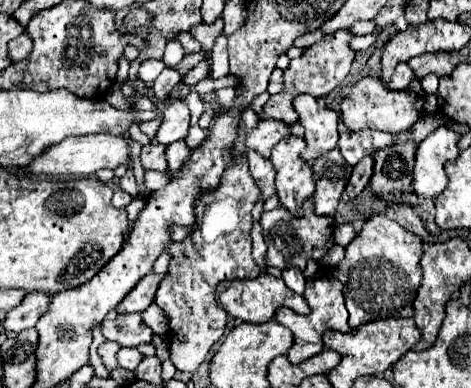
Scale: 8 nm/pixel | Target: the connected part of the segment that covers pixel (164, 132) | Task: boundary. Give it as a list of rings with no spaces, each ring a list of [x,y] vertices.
[[[175,100],[163,114],[163,122],[157,130],[155,140],[169,146],[187,136],[189,130],[189,108],[183,100]]]

